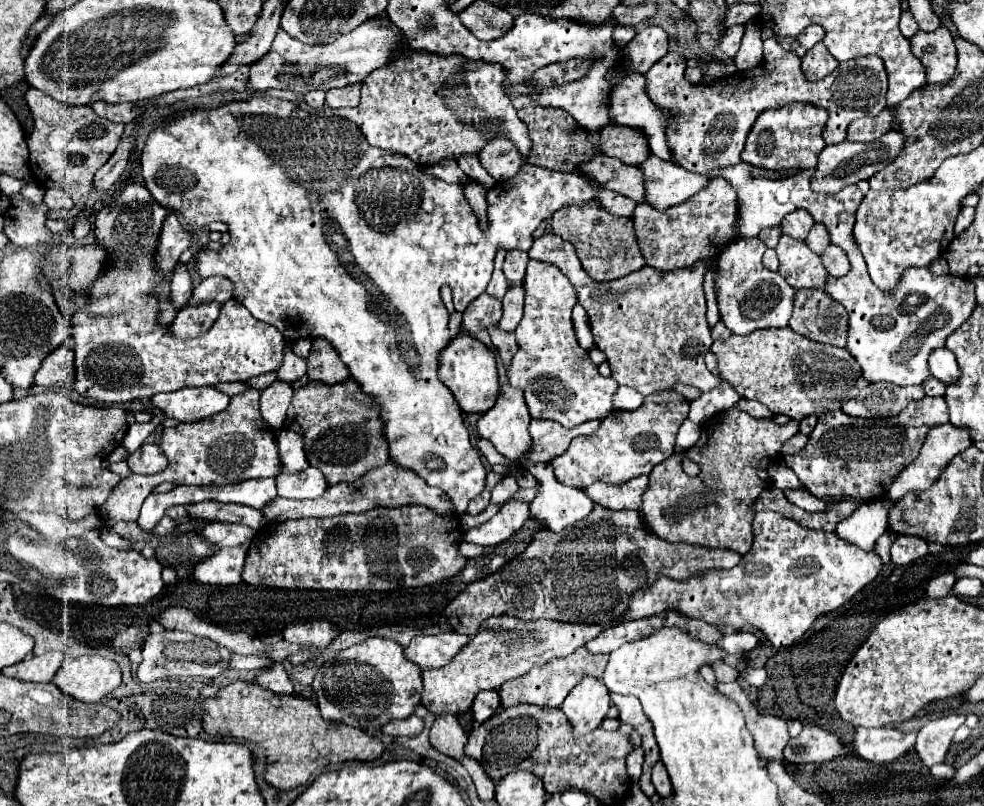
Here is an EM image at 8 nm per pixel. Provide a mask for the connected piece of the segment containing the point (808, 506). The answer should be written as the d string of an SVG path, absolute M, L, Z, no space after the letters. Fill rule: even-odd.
M797 488L797 490L785 490L785 498L791 504L795 504L795 506L807 510L807 512L821 512L821 510L827 508L825 502L821 502L819 498L815 498L813 494L809 494L809 490L801 490L801 488Z

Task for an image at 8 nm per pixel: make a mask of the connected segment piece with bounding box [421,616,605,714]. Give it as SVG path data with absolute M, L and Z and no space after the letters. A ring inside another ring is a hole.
M489 618L483 622L477 636L461 650L461 654L439 670L423 670L423 698L421 704L433 714L459 714L471 708L473 698L481 690L499 690L499 686L511 678L527 674L531 668L547 664L551 658L563 658L573 654L595 638L605 626L565 624L565 622L519 622L515 618Z

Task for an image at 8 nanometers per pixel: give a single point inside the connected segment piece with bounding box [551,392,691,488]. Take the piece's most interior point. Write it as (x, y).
(628, 444)

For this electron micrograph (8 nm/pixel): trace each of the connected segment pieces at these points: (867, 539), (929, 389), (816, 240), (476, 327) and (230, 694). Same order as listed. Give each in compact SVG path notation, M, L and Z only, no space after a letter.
M891 500L867 502L859 506L849 518L839 522L835 532L843 540L855 542L855 546L863 550L873 550L875 540L887 530L887 510L891 504Z
M929 376L925 382L923 382L923 390L927 396L943 396L945 394L945 384L941 384L935 376Z
M813 226L811 228L811 232L809 232L809 236L807 236L807 240L805 240L805 244L809 246L809 250L811 252L815 252L815 254L823 254L823 250L831 244L831 240L829 240L829 236L827 236L827 228L825 226Z
M483 292L463 312L463 330L469 336L477 336L477 332L497 324L499 318L501 318L501 300Z
M233 682L225 688L221 688L215 696L203 700L203 730L209 736L231 736L231 738L243 738L249 742L259 744L265 750L267 758L267 770L265 770L265 782L277 790L293 790L301 784L305 784L313 774L319 774L321 770L329 768L331 764L341 764L341 762L373 762L375 758L381 756L383 744L365 734L359 728L351 728L347 724L337 724L337 722L323 722L319 716L317 706L311 700L305 698L287 698L287 696L277 696L271 694L267 688L261 688L259 684L251 682Z

